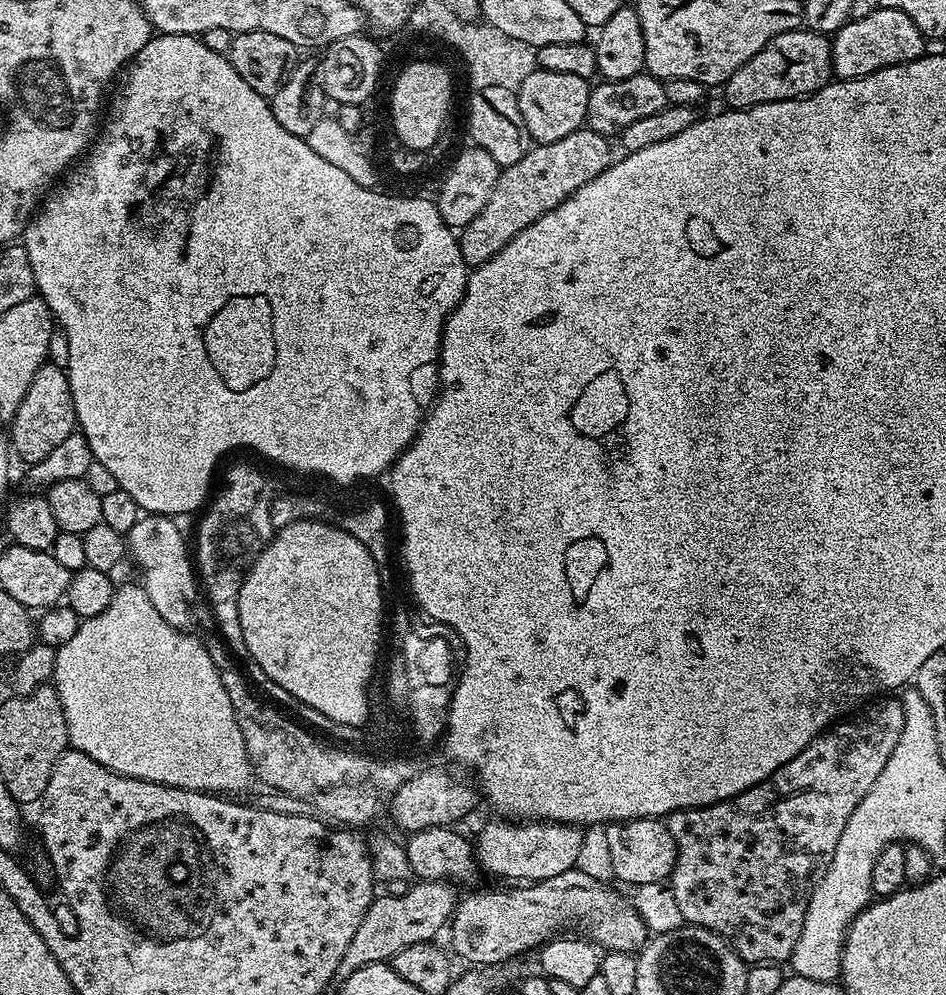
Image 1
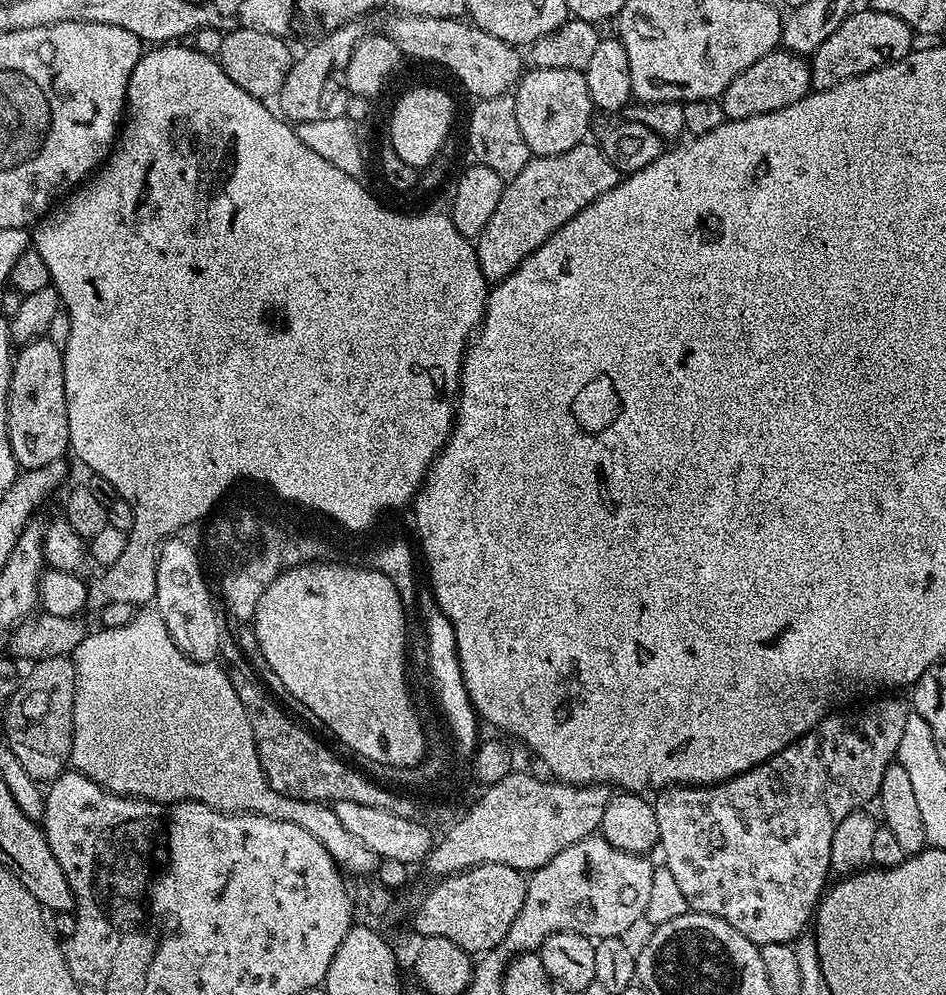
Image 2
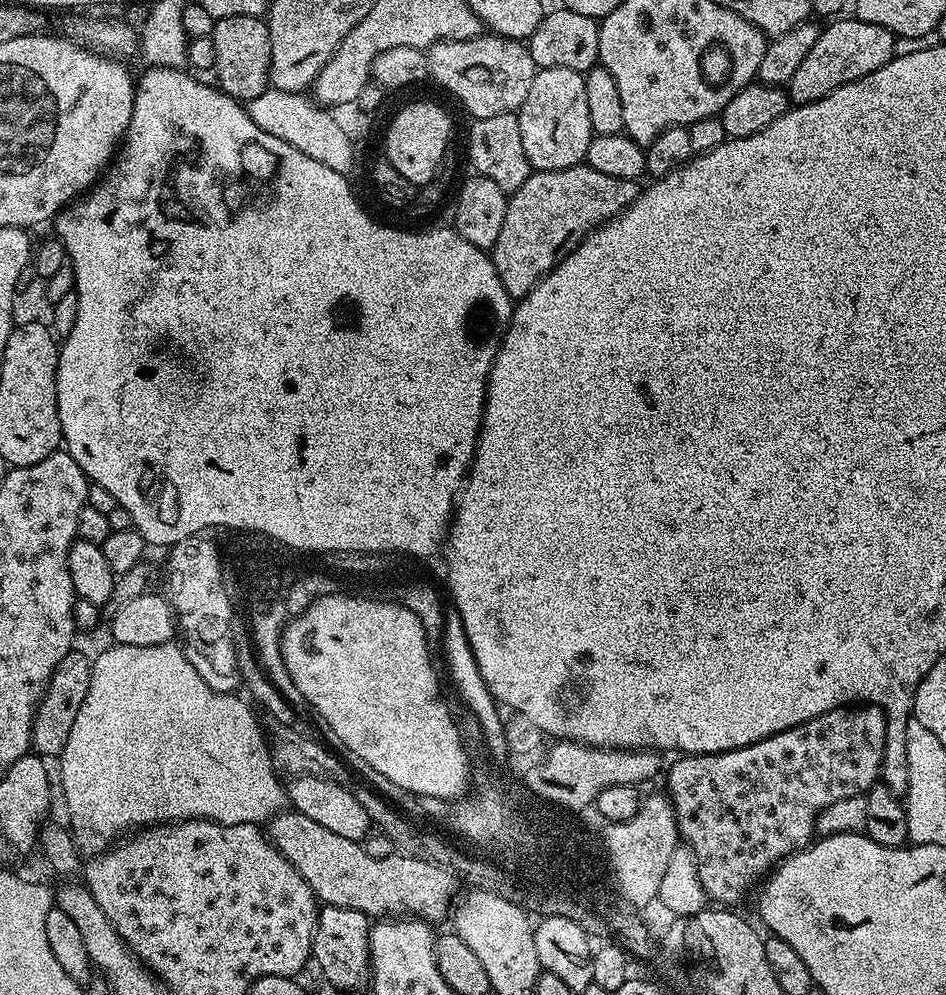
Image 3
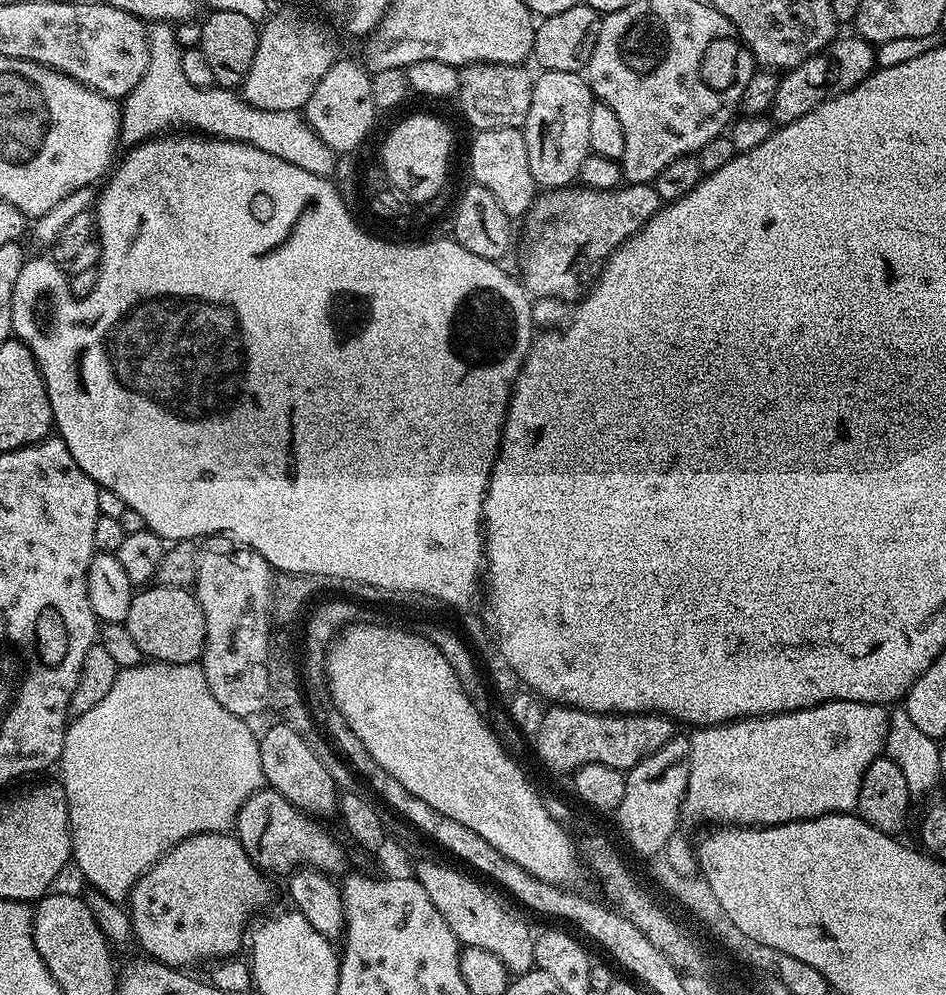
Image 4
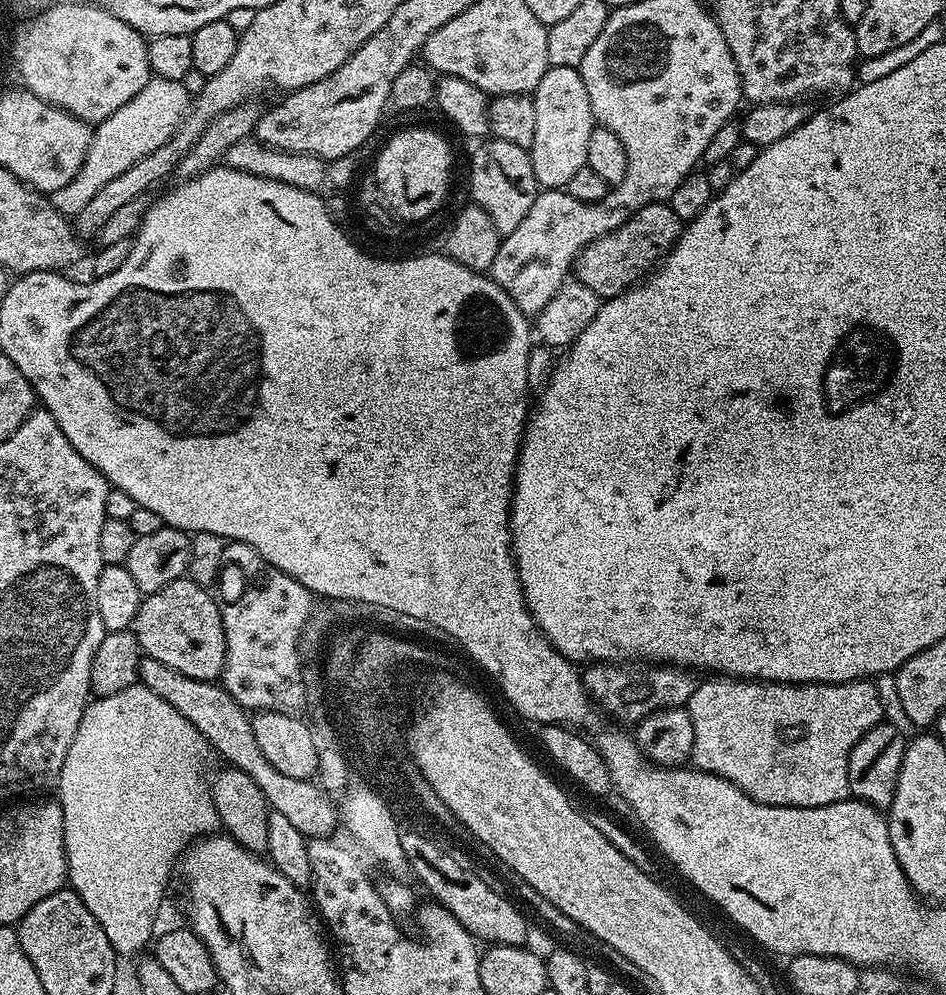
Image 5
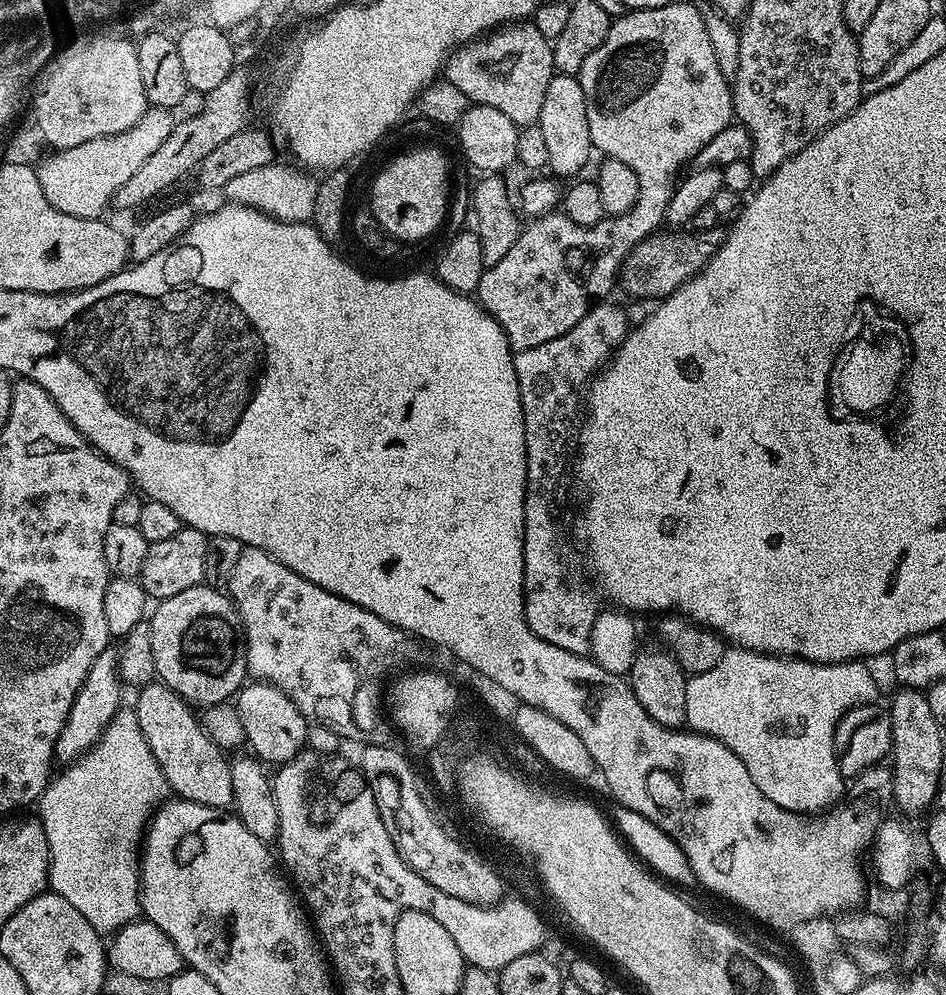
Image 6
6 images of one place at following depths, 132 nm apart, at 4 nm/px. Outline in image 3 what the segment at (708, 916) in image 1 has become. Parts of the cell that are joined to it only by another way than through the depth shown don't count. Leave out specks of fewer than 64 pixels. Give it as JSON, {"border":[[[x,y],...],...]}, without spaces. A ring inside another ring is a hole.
{"border":[[[861,704],[818,714],[810,722],[802,722],[745,748],[715,752],[712,756],[684,754],[673,759],[676,761],[666,768],[666,795],[676,815],[676,831],[696,860],[705,897],[720,906],[736,906],[784,857],[793,856],[813,843],[816,815],[823,808],[846,798],[864,796],[881,779],[885,739],[886,718],[880,705]]]}

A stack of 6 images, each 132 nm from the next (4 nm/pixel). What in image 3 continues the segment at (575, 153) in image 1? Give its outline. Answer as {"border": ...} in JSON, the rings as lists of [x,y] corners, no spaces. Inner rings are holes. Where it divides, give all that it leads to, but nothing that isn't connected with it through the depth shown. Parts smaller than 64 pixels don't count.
{"border":[[[586,162],[561,172],[537,172],[508,197],[506,218],[498,242],[490,250],[494,270],[506,286],[506,294],[520,301],[551,268],[581,244],[605,220],[630,207],[640,196],[641,185],[634,180],[601,174]]]}

